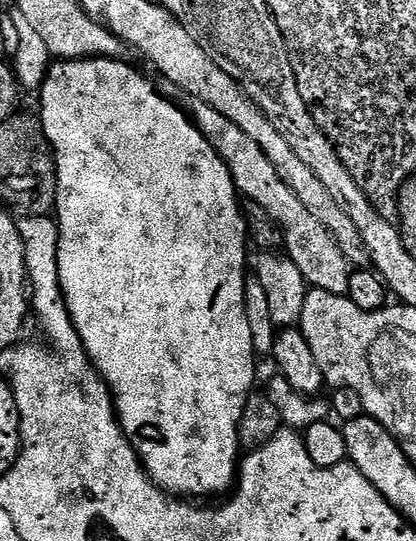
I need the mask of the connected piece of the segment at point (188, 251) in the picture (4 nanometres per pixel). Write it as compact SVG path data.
M74 58L74 59L72 59L72 60L57 60L57 61L54 61L54 62L53 62L53 63L52 63L52 64L53 64L53 65L54 65L54 66L53 66L53 67L51 67L51 68L50 68L50 70L49 70L49 75L47 75L47 74L48 74L48 70L47 70L47 73L46 73L46 74L45 74L45 75L44 75L44 78L45 78L45 77L46 77L46 78L45 78L45 83L43 83L43 82L44 82L44 78L43 78L43 81L42 81L42 82L41 82L41 83L40 83L40 86L41 86L41 85L42 85L42 86L41 86L41 110L40 110L40 109L39 109L39 117L40 117L40 120L41 120L41 127L42 127L42 128L43 128L43 132L44 132L44 133L45 133L45 139L46 139L46 140L48 140L48 141L49 141L49 149L50 149L50 150L52 150L52 151L53 151L53 163L55 163L55 164L56 164L56 166L57 166L57 204L56 204L56 207L55 207L55 221L56 221L56 223L57 223L57 231L58 231L58 232L59 232L59 248L58 248L58 249L57 249L57 263L58 263L58 264L59 264L59 280L60 280L60 281L61 281L61 291L62 291L62 292L63 292L63 296L64 296L64 297L65 297L65 303L66 303L66 304L67 304L67 308L68 308L68 309L69 309L69 315L70 315L70 316L71 316L71 320L72 320L72 321L73 321L73 323L74 323L74 324L75 324L75 328L76 328L76 329L77 329L77 331L78 331L78 332L79 332L79 336L80 336L80 337L81 337L81 342L82 342L82 343L83 343L83 344L84 344L84 346L85 346L85 351L87 351L87 352L88 352L88 354L89 354L89 358L90 358L90 360L91 360L91 361L93 361L93 364L94 364L94 366L96 366L96 367L97 367L97 372L98 372L98 374L100 374L100 375L101 375L101 378L102 378L102 379L103 379L103 381L104 381L104 382L105 382L105 384L106 384L106 386L108 386L108 387L109 387L109 393L110 393L110 394L112 394L112 395L113 395L113 409L114 409L114 410L116 410L116 411L117 411L117 420L118 420L118 422L120 422L120 423L121 423L121 430L122 430L122 432L123 432L123 433L125 433L125 439L127 439L127 441L129 441L129 443L130 443L130 444L132 444L132 446L133 446L133 451L134 451L134 452L136 452L136 454L137 454L137 456L138 456L138 458L140 458L140 460L141 460L141 465L142 465L142 466L144 466L144 468L145 468L145 473L146 473L146 474L148 474L148 475L149 475L149 477L150 477L150 478L152 478L152 480L153 480L153 483L155 483L155 484L156 484L156 485L157 485L157 486L159 486L159 487L161 487L161 489L162 489L162 490L164 490L164 491L165 491L165 493L166 493L166 494L168 494L168 495L170 495L170 496L180 496L180 497L181 497L181 498L182 498L182 499L185 499L185 500L205 500L205 497L207 497L207 496L208 496L208 494L221 494L221 493L222 493L222 494L221 494L221 495L224 495L224 494L225 494L225 493L226 493L226 492L229 492L229 491L232 491L232 489L233 489L233 487L234 487L234 485L235 485L235 483L236 483L236 481L237 481L237 475L238 475L238 473L239 473L239 453L238 453L238 454L237 454L237 450L238 450L238 451L240 451L240 450L241 450L241 449L242 449L242 445L241 445L241 437L240 437L240 436L239 436L239 424L240 424L240 423L241 423L241 417L242 417L242 416L243 416L243 412L244 412L244 411L245 411L245 405L246 405L246 404L247 404L247 400L248 400L248 399L249 399L249 395L250 395L250 393L251 393L251 391L252 391L252 390L253 390L253 389L254 389L254 386L253 386L253 381L255 381L255 380L256 380L256 378L257 378L257 366L256 366L256 364L255 364L255 363L253 363L253 361L255 361L255 355L254 355L254 353L253 353L253 345L252 345L252 344L251 344L251 324L247 324L247 312L246 312L246 311L245 311L245 279L246 279L246 277L247 277L247 271L245 271L245 242L246 242L246 243L247 243L247 227L246 227L246 225L245 225L245 216L244 216L244 213L243 213L243 202L242 202L242 199L241 199L241 198L240 198L240 197L239 197L239 195L238 195L238 193L237 193L237 186L236 186L236 184L234 184L234 183L233 183L233 177L232 177L232 176L231 176L231 172L230 172L230 171L229 171L229 169L228 169L228 168L227 168L227 164L223 164L223 160L222 160L222 159L221 159L221 157L220 157L220 156L218 156L218 155L217 155L217 154L216 154L216 152L215 152L215 151L213 151L213 149L212 149L212 148L211 148L211 144L210 144L210 143L209 143L209 142L208 142L208 140L206 140L206 138L205 138L205 137L204 137L204 136L203 136L203 134L202 134L202 133L201 133L201 132L199 132L199 130L198 130L198 128L197 128L197 126L196 126L196 125L194 125L194 123L193 123L193 122L192 122L192 119L191 119L191 118L190 118L190 117L189 117L189 116L188 116L188 115L187 115L187 114L186 114L186 113L185 113L185 115L184 115L184 114L183 114L183 113L182 113L182 112L181 112L181 110L180 110L180 108L179 108L179 107L177 107L177 106L176 106L176 104L175 104L175 103L173 103L173 102L168 102L168 100L167 100L167 99L165 99L165 98L164 98L164 96L163 96L163 95L161 95L161 94L160 94L160 92L159 92L159 91L157 91L157 90L156 90L156 88L155 88L155 87L153 87L153 86L152 86L152 84L151 84L151 83L149 83L149 82L148 82L148 80L147 80L147 79L145 79L145 78L144 78L144 76L143 76L143 75L141 75L141 74L140 74L140 72L139 72L139 71L137 71L137 70L136 70L136 68L135 68L135 67L133 67L133 66L127 66L127 65L126 65L126 64L125 64L125 63L124 63L124 62L125 62L125 61L123 61L123 60L116 60L116 59L113 59L113 58Z

